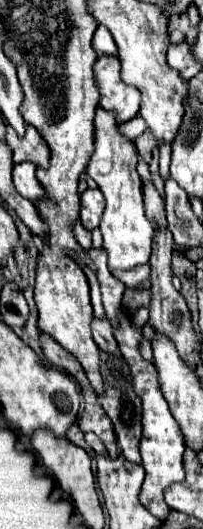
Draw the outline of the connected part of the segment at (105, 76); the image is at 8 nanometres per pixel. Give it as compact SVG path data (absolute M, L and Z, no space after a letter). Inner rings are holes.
M102 55L94 67L98 87L100 87L100 105L108 111L118 113L118 121L128 121L138 113L140 95L134 87L122 83L120 63L114 55Z

